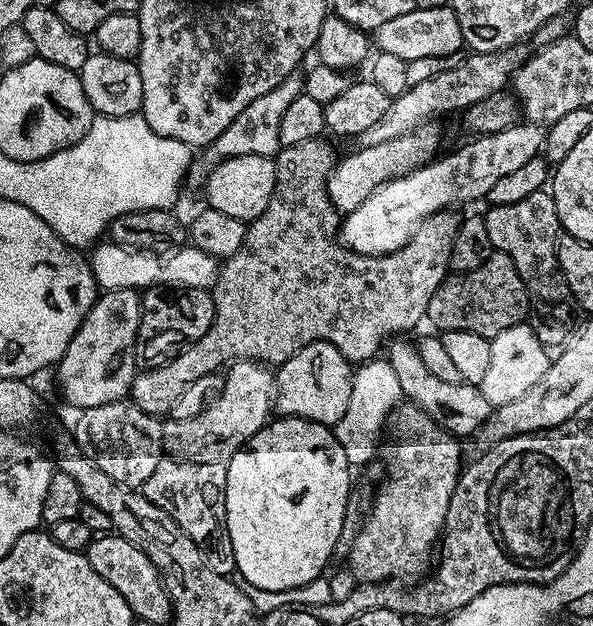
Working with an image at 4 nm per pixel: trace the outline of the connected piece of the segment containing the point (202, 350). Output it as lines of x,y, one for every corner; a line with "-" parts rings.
311,139
281,147
274,158
276,184
274,193
270,193
270,205
266,205
263,213
247,224
248,232
242,249
238,249
234,257
223,260
216,276
216,286
211,288
214,301
212,327
198,341
183,348
179,355
137,374
132,382
130,399
138,405
138,409
157,417
167,416
167,411
199,379
206,378
220,366
223,368
233,361
279,365
294,357
298,349
318,341
334,345
353,365
366,363
381,354
387,340
408,333
411,327
419,325
420,319
422,323
428,314
430,297
434,297
440,284
448,278
450,249
461,220
459,214
455,215
455,210
439,211
426,217
413,230
407,245
394,253
359,255
334,238
342,215
327,193
327,179
334,166
334,158
324,141

